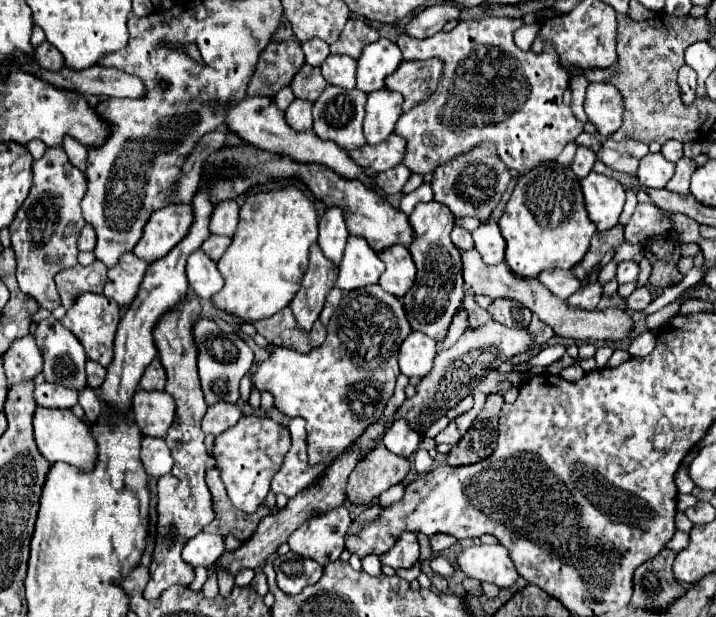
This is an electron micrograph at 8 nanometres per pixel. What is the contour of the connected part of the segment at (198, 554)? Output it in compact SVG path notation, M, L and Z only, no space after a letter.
M199 533L183 547L183 559L193 567L209 567L215 559L219 559L219 555L223 555L223 551L225 539L221 535Z

